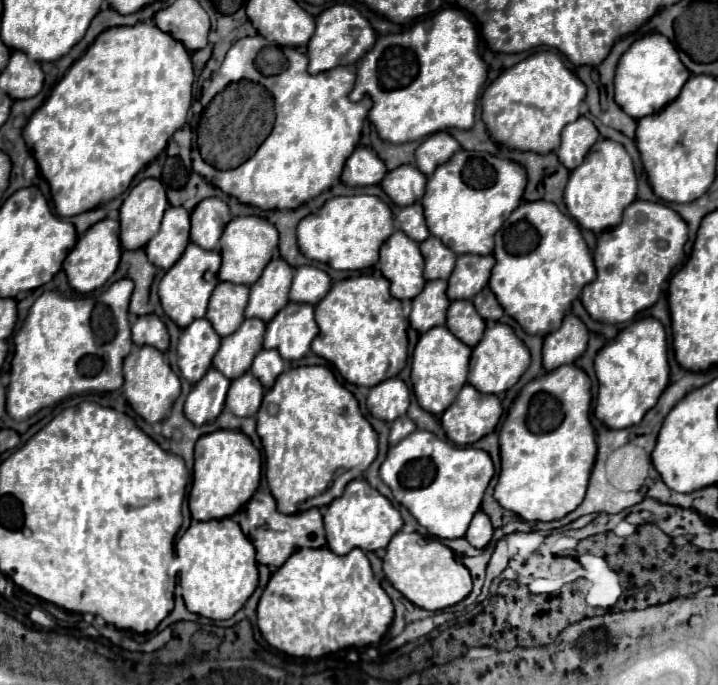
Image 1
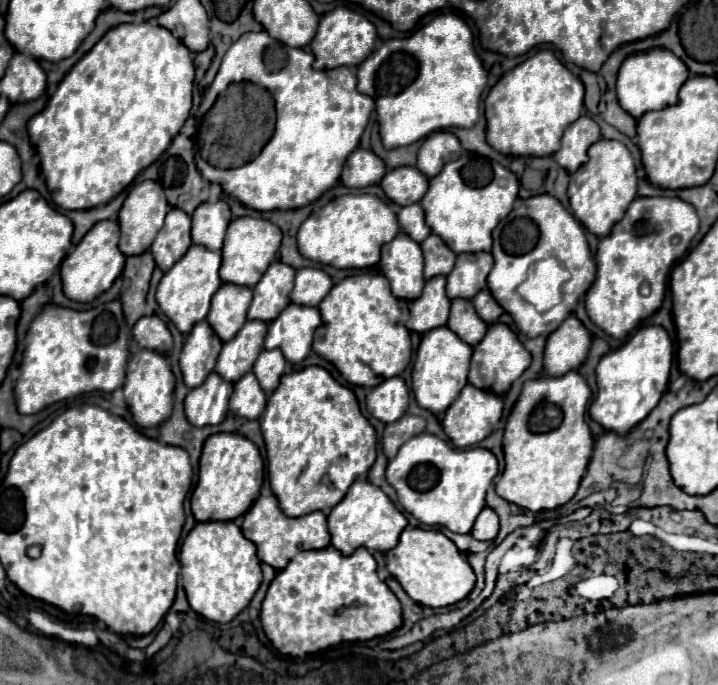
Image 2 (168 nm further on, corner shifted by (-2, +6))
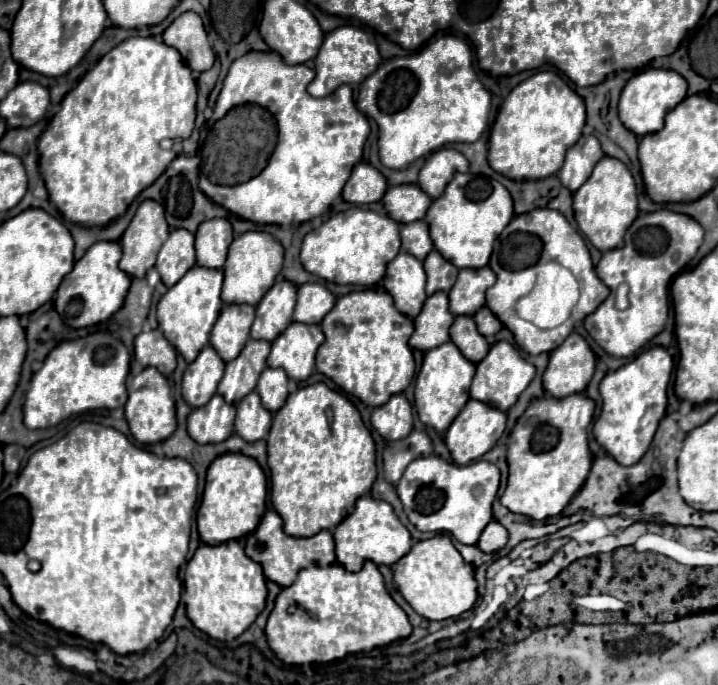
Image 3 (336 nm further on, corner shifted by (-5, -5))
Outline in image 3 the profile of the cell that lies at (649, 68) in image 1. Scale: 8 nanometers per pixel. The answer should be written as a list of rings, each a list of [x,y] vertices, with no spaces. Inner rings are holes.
[[[647,68],[635,74],[625,84],[621,92],[621,100],[619,100],[619,118],[627,130],[635,132],[637,136],[645,136],[645,134],[661,130],[665,114],[671,112],[685,96],[687,96],[687,80],[683,80],[683,76],[671,70]]]

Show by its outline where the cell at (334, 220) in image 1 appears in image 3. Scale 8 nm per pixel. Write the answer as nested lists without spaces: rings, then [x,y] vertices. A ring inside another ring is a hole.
[[[349,208],[325,220],[317,230],[311,230],[301,246],[301,264],[307,272],[327,282],[373,286],[385,276],[385,266],[401,248],[399,224],[385,214],[373,210]]]

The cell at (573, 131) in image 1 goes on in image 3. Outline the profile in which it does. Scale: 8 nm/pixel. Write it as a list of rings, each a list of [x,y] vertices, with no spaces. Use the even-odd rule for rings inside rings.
[[[593,134],[581,136],[577,140],[577,144],[567,150],[565,164],[557,172],[557,178],[561,180],[563,186],[567,186],[571,192],[575,192],[579,186],[583,186],[587,182],[587,178],[593,172],[593,166],[603,156],[605,154],[601,150],[601,144],[599,144],[599,140]]]

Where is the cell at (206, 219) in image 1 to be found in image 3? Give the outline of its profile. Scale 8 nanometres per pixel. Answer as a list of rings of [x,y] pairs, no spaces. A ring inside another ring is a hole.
[[[211,218],[199,224],[195,232],[197,264],[205,268],[223,268],[231,240],[233,228],[227,218]]]

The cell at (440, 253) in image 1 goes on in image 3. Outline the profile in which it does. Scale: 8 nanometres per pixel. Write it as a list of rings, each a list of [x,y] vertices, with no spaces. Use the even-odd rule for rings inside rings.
[[[431,250],[425,258],[425,272],[427,272],[427,294],[433,292],[449,292],[455,284],[455,276],[459,274],[459,268],[455,268],[449,260],[439,256],[437,250]]]

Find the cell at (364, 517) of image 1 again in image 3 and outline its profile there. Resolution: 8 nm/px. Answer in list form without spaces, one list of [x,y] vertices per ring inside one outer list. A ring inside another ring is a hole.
[[[361,496],[355,502],[355,510],[335,528],[335,556],[337,562],[347,568],[349,572],[357,572],[365,560],[371,560],[375,564],[395,564],[401,556],[409,552],[413,546],[409,530],[401,524],[401,520],[395,516],[393,508],[383,502],[375,500],[371,496]]]

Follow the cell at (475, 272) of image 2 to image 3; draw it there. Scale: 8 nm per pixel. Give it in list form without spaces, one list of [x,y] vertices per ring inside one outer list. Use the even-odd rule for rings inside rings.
[[[489,266],[483,268],[463,268],[457,276],[455,286],[449,290],[451,312],[455,316],[473,316],[481,306],[485,306],[485,290],[495,284],[495,272]]]

